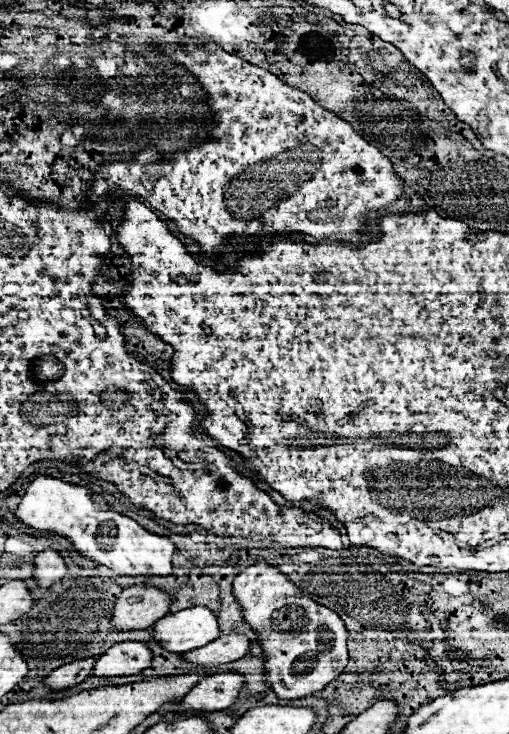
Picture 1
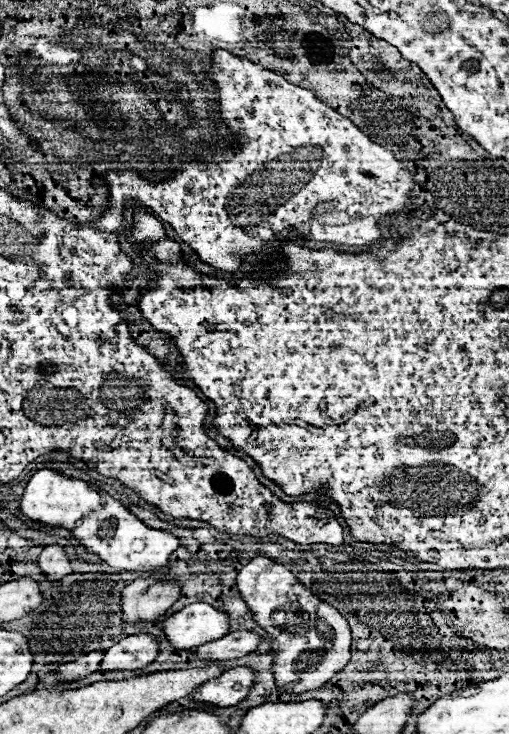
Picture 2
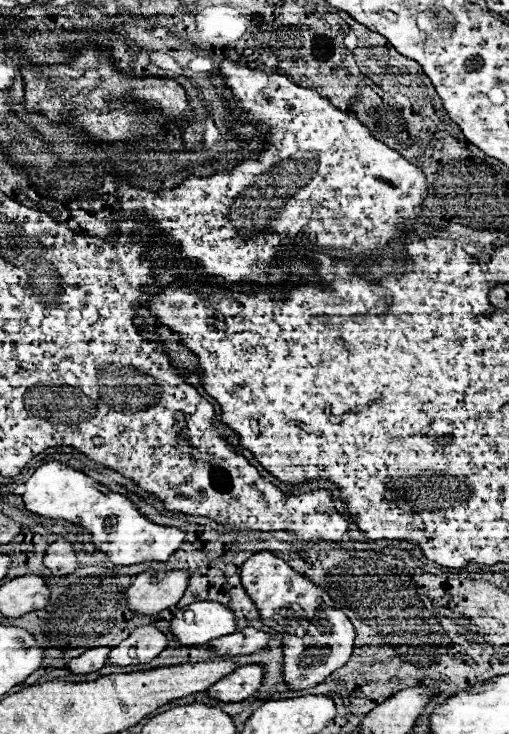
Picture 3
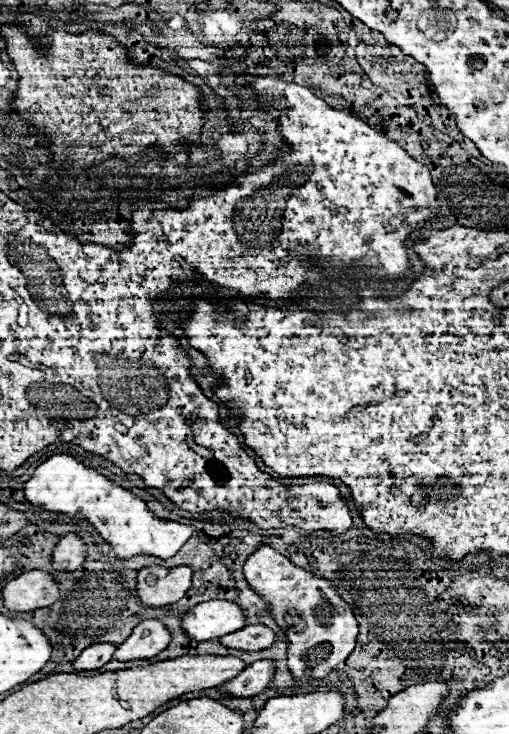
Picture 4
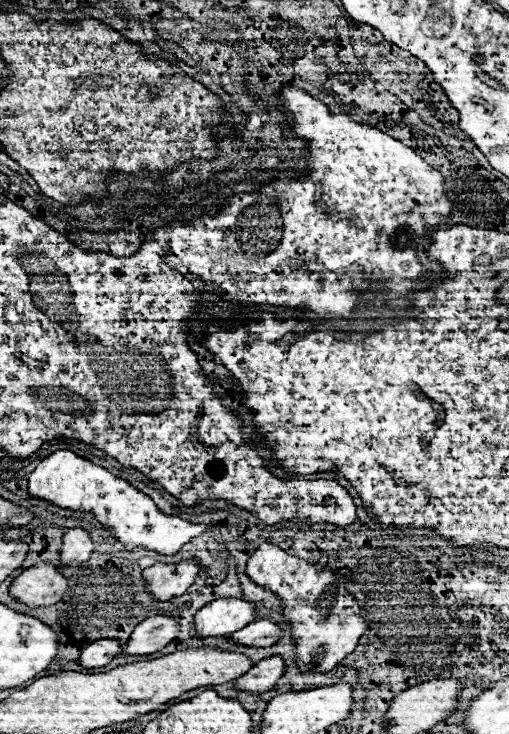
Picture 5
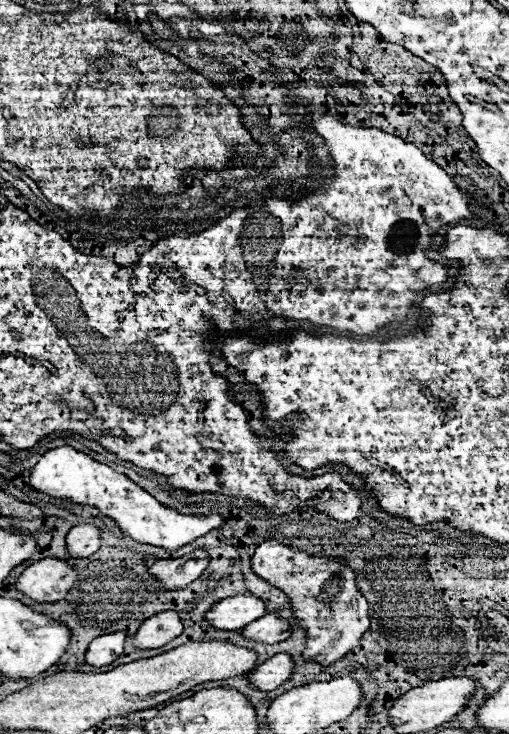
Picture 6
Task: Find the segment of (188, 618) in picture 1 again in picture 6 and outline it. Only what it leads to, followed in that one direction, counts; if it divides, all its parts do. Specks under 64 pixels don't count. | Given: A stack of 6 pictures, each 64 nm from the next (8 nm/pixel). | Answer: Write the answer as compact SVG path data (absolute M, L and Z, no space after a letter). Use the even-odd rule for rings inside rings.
M250 592L224 598L214 604L212 610L206 612L206 620L220 630L240 630L256 618L264 616L266 602Z

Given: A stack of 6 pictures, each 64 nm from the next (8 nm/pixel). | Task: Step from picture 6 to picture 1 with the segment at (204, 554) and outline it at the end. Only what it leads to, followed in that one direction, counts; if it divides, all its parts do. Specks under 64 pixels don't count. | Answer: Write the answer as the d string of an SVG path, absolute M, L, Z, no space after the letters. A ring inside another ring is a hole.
M146 584L124 588L112 614L112 630L140 630L164 618L170 608L170 594Z

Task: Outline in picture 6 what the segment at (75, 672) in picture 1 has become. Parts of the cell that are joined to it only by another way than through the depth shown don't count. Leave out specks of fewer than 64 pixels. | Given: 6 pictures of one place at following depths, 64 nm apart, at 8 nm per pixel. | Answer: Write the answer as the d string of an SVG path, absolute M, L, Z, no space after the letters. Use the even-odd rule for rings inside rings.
M112 632L98 636L90 642L86 650L86 664L90 666L108 666L124 654L128 634L126 632Z

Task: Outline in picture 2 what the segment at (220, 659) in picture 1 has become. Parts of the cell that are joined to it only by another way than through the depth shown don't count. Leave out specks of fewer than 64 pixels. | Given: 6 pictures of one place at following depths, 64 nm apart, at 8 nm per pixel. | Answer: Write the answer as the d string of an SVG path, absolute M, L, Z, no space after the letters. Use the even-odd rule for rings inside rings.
M238 630L228 636L222 636L218 640L212 640L208 644L202 644L196 648L196 656L200 660L230 660L246 656L248 652L254 652L258 644L262 642L262 636L250 632L250 630Z

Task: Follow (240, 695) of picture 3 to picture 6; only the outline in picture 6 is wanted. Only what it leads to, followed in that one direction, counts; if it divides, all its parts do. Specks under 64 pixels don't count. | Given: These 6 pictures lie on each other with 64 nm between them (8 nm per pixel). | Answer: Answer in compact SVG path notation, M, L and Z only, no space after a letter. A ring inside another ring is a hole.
M284 652L264 660L256 670L248 674L248 678L260 690L276 690L280 684L292 678L292 672L294 672L294 660L288 652Z

